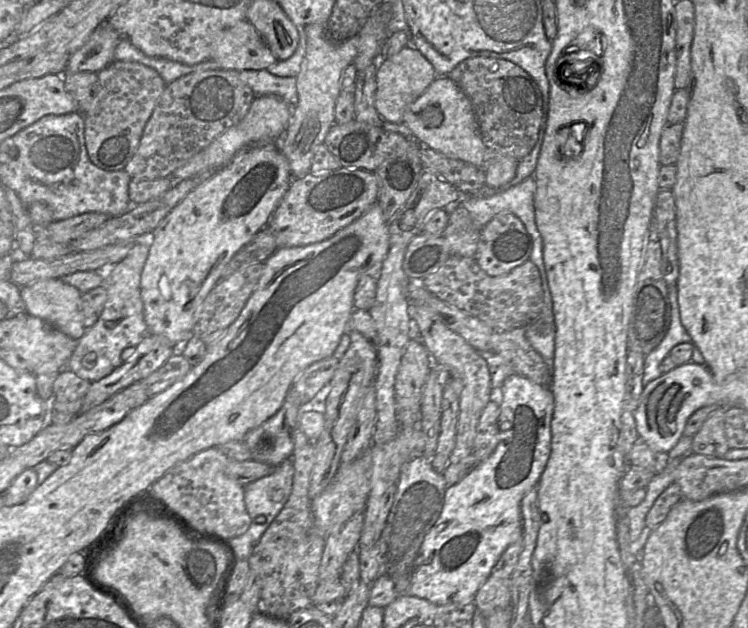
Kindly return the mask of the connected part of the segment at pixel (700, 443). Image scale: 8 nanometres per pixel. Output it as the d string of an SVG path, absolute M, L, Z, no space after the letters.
M725 408L715 409L692 440L691 451L710 457L724 458L729 450L725 435Z

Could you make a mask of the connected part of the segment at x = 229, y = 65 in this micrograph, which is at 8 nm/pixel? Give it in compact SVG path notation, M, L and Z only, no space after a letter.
M247 19L223 30L212 44L211 59L223 69L262 70L278 59Z

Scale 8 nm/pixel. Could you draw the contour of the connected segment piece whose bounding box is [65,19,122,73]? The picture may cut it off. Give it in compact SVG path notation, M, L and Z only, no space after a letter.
M108 20L101 22L87 41L70 57L65 72L98 73L114 62L114 52L122 37Z

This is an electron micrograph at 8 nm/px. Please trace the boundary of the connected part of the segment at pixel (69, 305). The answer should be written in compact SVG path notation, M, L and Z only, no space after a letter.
M61 278L21 287L26 312L47 321L78 341L85 332L80 291Z

